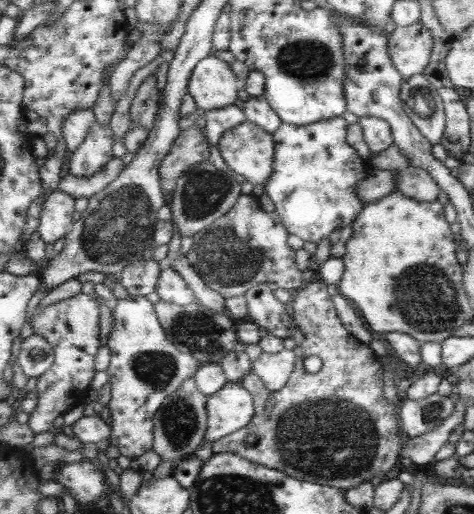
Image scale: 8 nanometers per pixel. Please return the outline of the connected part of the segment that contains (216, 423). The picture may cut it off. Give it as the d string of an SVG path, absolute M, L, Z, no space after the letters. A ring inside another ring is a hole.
M230 381L227 386L209 398L209 432L206 441L218 441L238 430L247 428L254 420L256 411L255 397L243 382Z

